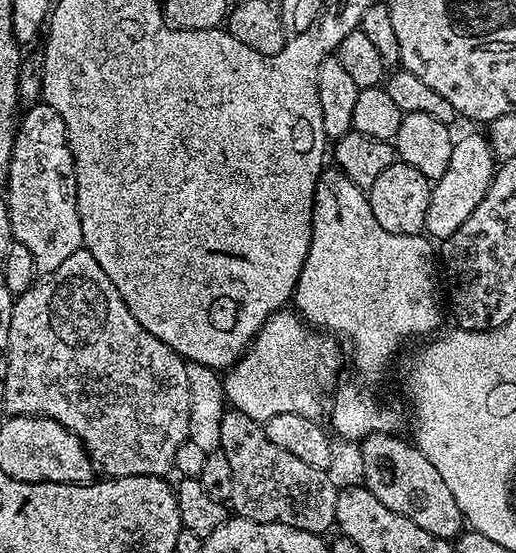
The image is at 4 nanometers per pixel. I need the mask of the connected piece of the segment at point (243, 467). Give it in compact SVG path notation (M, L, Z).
M226 410L220 421L220 450L232 465L232 497L228 503L237 518L251 519L257 523L288 525L292 529L321 536L327 534L326 530L329 527L335 526L339 488L334 487L333 481L328 477L329 474L307 465L305 461L300 461L300 457L292 457L292 453L280 449L280 445L272 445L272 441L268 441L266 436L265 426L257 419L248 417L242 411Z

